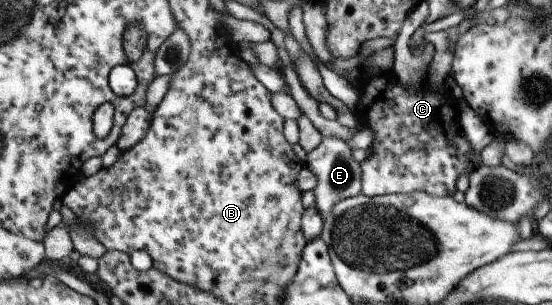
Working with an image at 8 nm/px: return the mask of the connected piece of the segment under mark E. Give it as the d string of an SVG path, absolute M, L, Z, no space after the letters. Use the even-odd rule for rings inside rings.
M326 137L322 144L308 153L306 166L318 177L319 183L314 190L316 198L314 206L326 216L343 200L358 196L363 189L363 170L361 162L356 162L350 146L344 140Z

